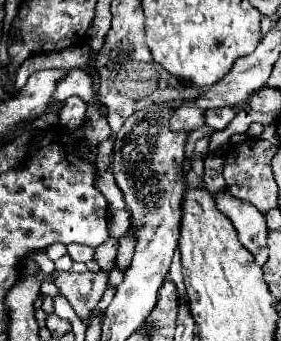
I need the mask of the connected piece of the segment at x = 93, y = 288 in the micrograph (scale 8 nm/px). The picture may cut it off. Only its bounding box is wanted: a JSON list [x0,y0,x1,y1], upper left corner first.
[53,271,109,321]

